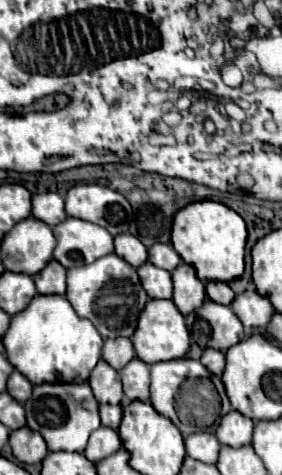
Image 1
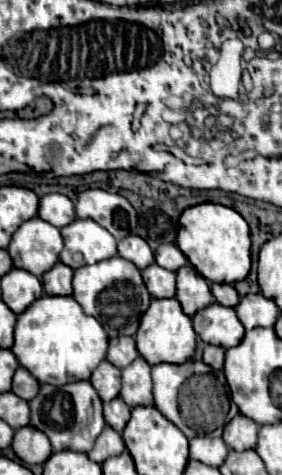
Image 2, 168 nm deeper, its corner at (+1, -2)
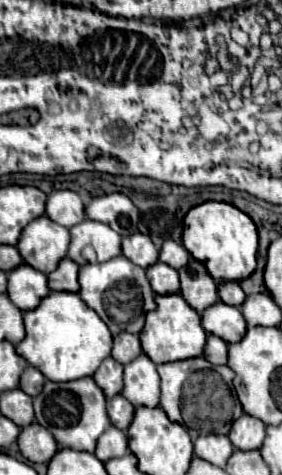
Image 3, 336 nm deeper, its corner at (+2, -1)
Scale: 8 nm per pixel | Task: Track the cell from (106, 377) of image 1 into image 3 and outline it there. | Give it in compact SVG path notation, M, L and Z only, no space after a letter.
M106 358L92 378L102 388L104 396L112 398L122 390L122 364L118 364L114 358Z

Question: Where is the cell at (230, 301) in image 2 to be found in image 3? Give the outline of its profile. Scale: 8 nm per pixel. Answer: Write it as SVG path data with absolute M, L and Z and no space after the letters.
M218 282L218 296L224 304L230 306L240 306L246 298L238 282Z

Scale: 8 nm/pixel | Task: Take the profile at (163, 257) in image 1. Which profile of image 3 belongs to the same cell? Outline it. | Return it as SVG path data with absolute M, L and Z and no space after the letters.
M166 240L160 248L160 262L172 266L172 268L182 268L186 266L190 260L190 254L188 250L180 244L180 242L174 242L174 240Z

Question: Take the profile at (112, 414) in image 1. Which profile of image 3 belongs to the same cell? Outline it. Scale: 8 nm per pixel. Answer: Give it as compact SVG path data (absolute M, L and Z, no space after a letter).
M118 394L108 400L108 416L118 430L126 432L134 418L134 406L122 394Z

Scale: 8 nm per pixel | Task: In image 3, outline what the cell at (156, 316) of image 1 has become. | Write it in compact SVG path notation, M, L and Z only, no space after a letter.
M180 294L156 296L156 310L146 314L146 326L138 336L142 342L142 350L146 352L146 356L150 356L154 364L202 356L206 344L206 332L200 326L200 314L190 308Z

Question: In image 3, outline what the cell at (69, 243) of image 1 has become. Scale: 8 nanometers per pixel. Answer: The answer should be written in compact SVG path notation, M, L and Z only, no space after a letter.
M82 220L80 224L70 228L70 248L68 258L76 264L86 264L86 260L80 256L80 250L84 246L92 246L96 250L98 262L108 262L116 256L123 256L121 251L120 234L116 234L110 226L94 220Z

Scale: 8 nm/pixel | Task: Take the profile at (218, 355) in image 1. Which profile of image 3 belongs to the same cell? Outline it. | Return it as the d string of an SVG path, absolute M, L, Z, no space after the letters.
M210 334L206 338L204 356L206 356L206 360L210 360L210 364L226 364L226 350L228 350L228 344L222 338L218 338L214 334Z

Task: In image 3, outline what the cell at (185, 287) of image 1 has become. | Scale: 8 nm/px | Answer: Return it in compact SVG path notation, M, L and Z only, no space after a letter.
M190 258L190 262L182 266L178 274L180 274L180 294L196 312L202 312L208 306L216 304L218 300L216 282L206 272L204 264Z

